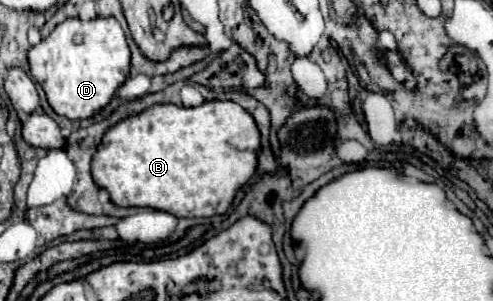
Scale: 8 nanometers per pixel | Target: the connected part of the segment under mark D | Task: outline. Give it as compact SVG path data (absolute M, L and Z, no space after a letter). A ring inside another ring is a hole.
M71 18L33 46L27 54L31 76L45 90L47 102L55 114L69 120L89 118L101 110L117 92L117 86L129 76L129 46L123 28L115 18L79 20Z

